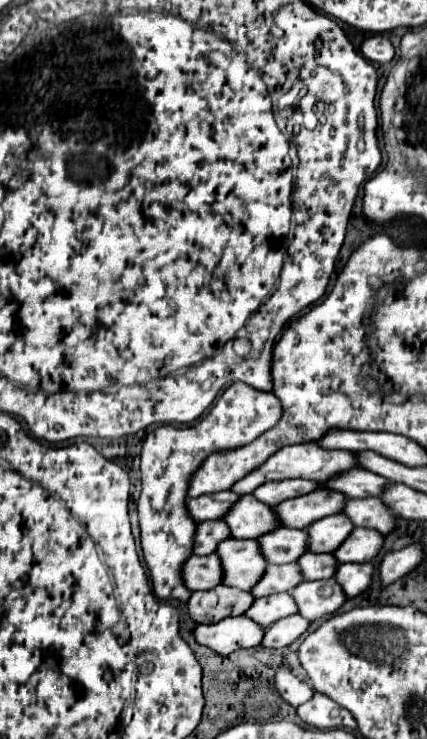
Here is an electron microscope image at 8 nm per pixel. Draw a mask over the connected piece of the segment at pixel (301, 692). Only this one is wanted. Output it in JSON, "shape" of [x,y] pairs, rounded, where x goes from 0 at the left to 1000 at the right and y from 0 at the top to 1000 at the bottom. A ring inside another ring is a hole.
{"shape":[[[646,905],[642,927],[646,927],[646,935],[656,938],[656,943],[670,951],[679,951],[684,957],[698,957],[703,951],[712,951],[731,943],[731,930],[721,924],[703,922],[698,916],[689,916],[670,905]]]}

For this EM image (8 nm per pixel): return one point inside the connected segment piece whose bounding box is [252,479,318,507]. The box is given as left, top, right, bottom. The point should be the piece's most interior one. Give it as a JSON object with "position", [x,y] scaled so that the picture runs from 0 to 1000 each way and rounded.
{"position":[632,667]}

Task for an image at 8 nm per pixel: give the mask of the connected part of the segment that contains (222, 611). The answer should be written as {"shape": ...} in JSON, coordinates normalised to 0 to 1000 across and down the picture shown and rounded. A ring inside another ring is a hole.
{"shape":[[[506,792],[492,800],[454,800],[440,811],[440,829],[454,843],[511,843],[529,835],[567,832],[590,813],[576,800]]]}

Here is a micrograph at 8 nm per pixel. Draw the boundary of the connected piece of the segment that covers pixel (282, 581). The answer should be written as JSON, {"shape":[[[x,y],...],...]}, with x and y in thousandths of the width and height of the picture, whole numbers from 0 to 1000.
{"shape":[[[693,762],[674,765],[628,765],[609,786],[585,797],[590,808],[618,808],[618,805],[642,805],[660,800],[679,800],[689,792],[707,786],[707,778],[698,775]]]}

